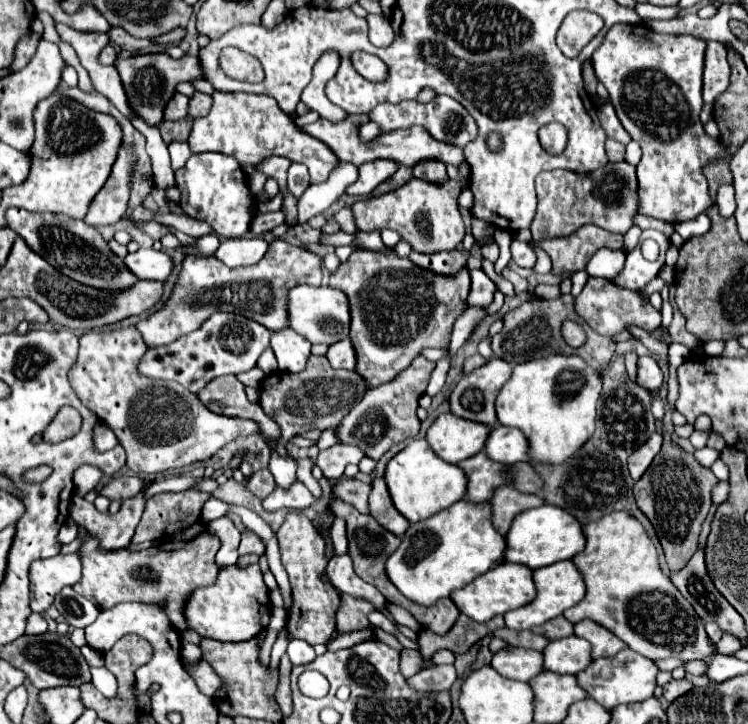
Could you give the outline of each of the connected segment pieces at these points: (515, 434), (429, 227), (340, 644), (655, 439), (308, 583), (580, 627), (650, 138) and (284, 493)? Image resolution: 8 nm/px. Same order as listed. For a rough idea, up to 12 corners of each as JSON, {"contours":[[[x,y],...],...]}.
{"contours":[[[491,427],[483,451],[497,463],[527,461],[519,429]],[[413,177],[353,203],[359,231],[389,227],[431,255],[453,251],[466,227],[461,187]],[[373,627],[339,633],[329,651],[347,649],[363,641],[375,639]],[[659,433],[629,457],[627,467],[635,481],[659,453]],[[305,515],[277,531],[293,587],[289,635],[327,643],[339,593],[325,541]],[[579,621],[575,635],[591,643],[591,657],[611,657],[625,643],[595,621]],[[613,25],[591,57],[641,145],[639,213],[711,207],[705,41]],[[297,479],[289,489],[275,487],[263,499],[269,511],[309,507],[311,491]]]}

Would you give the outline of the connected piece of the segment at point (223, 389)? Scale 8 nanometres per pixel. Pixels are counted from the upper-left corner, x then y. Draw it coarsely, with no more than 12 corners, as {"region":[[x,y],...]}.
{"region":[[235,375],[215,377],[197,395],[213,413],[257,421],[278,445],[279,427],[247,399]]}

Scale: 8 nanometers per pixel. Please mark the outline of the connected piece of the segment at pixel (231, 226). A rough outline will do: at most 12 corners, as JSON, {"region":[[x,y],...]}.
{"region":[[195,153],[175,171],[179,205],[241,237],[255,197],[241,165]]}

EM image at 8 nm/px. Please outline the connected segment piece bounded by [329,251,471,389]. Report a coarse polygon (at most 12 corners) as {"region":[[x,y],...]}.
{"region":[[353,251],[347,295],[355,371],[369,389],[421,349],[449,345],[467,269]]}

